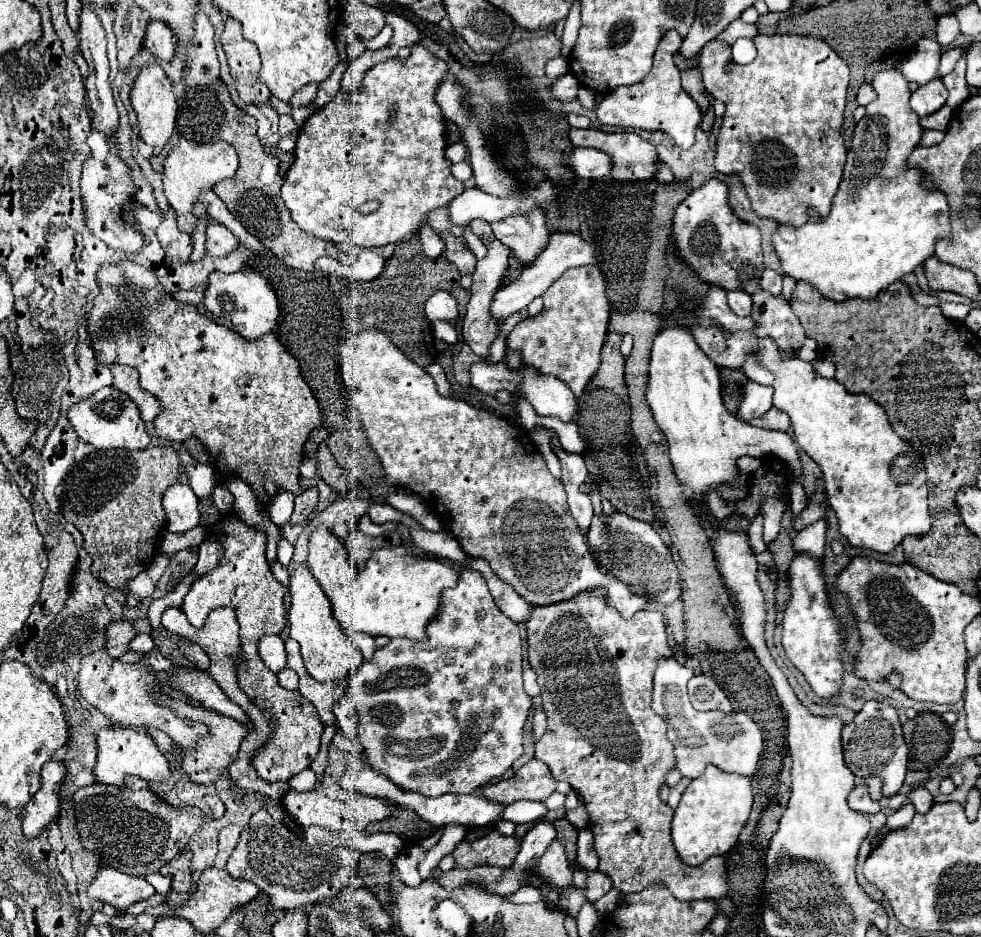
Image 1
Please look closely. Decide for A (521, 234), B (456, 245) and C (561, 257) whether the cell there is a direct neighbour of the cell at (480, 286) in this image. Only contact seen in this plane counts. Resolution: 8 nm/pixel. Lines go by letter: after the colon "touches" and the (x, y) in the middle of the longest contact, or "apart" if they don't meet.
A: touches (500, 241)
B: touches (474, 267)
C: touches (490, 305)

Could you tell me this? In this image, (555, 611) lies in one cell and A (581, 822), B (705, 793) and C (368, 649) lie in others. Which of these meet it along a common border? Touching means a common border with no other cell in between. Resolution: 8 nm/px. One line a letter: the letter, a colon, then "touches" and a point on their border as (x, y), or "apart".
A: touches (587, 813)
B: touches (677, 852)
C: apart

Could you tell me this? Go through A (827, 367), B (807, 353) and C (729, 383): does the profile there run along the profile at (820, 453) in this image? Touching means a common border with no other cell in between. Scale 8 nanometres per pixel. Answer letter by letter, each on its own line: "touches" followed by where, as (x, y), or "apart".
A: touches (819, 374)
B: touches (803, 359)
C: touches (745, 375)

